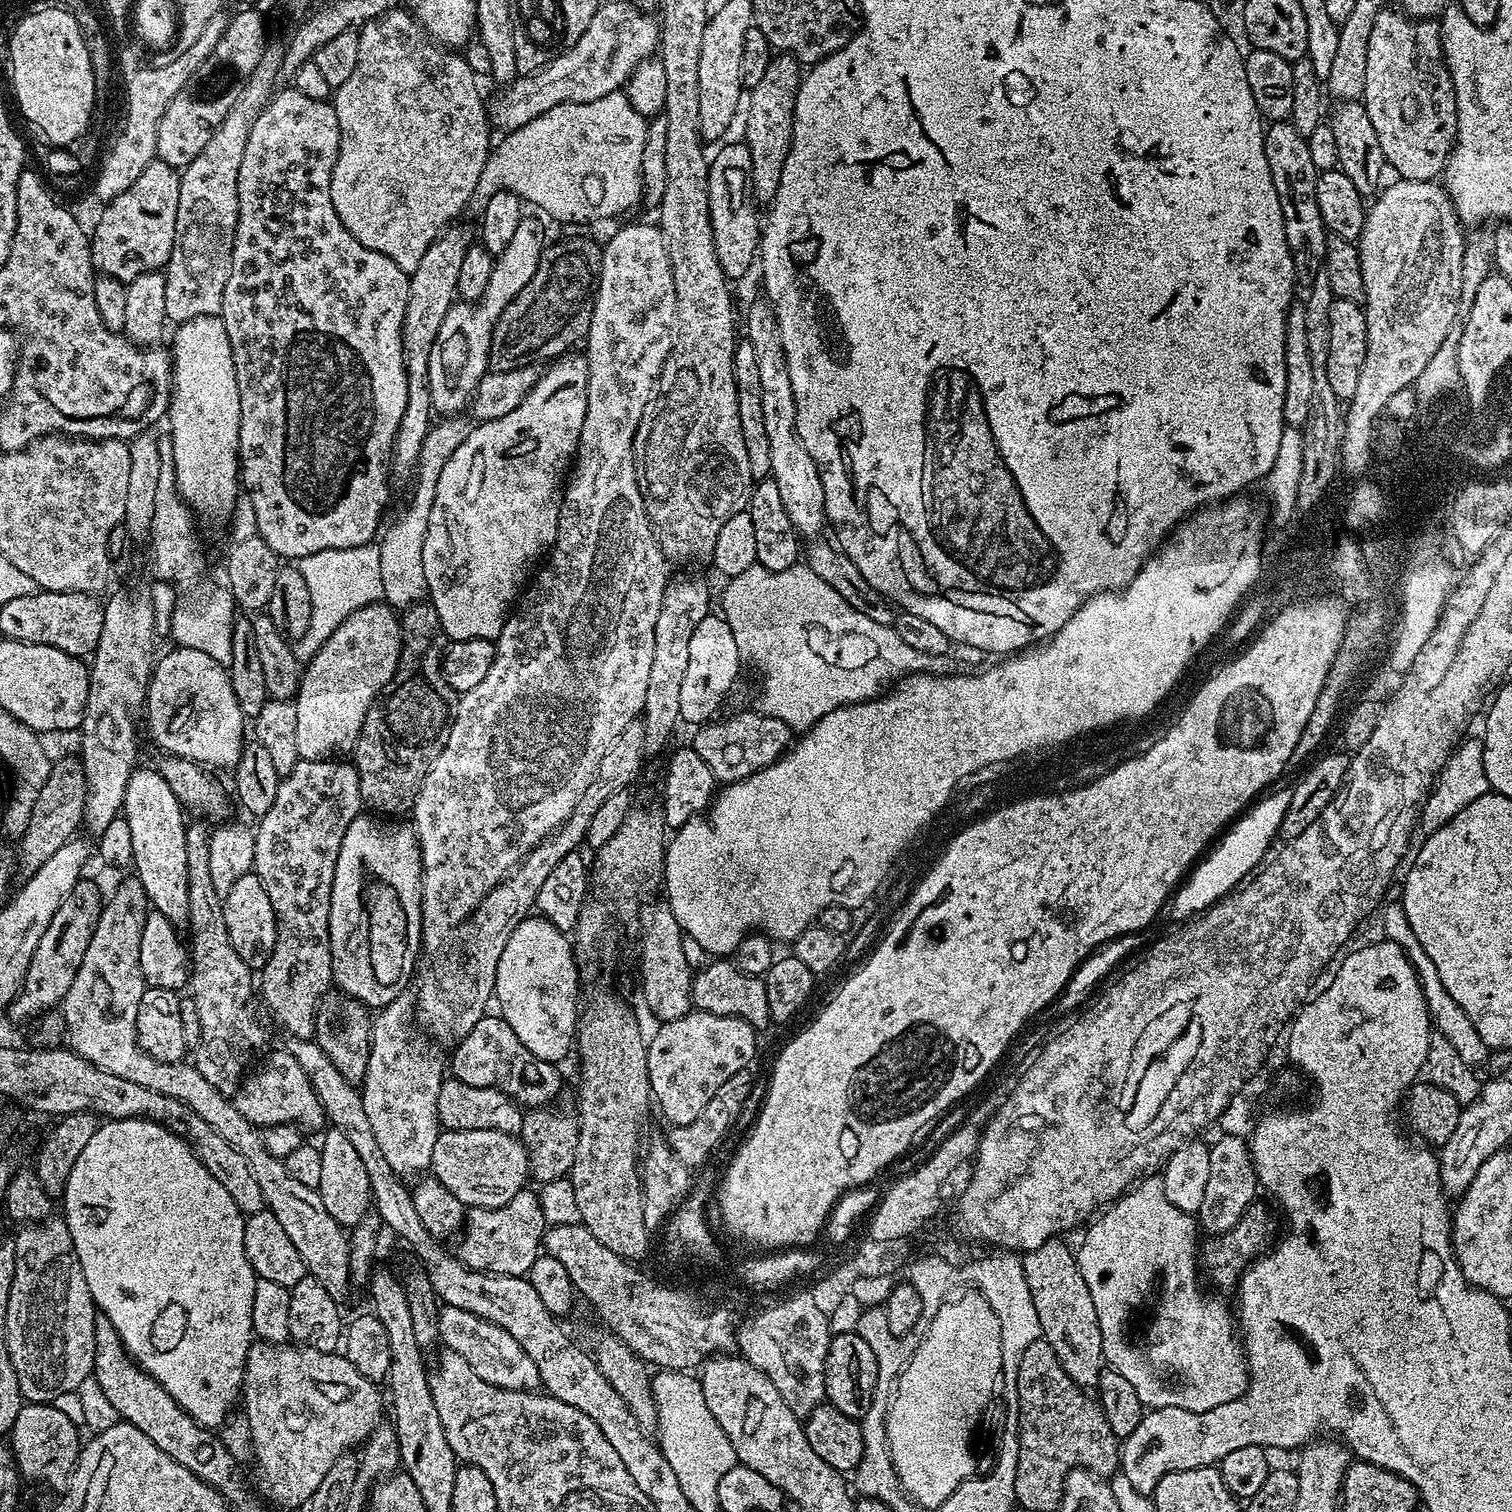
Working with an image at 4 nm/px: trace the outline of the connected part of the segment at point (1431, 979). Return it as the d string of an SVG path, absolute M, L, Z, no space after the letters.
M1403 903L1387 904L1383 905L1382 911L1379 913L1379 916L1381 915L1380 924L1384 927L1383 935L1399 946L1408 955L1409 962L1414 966L1416 975L1420 978L1422 994L1428 1007L1433 1029L1439 1035L1444 1036L1446 1042L1450 1042L1450 1046L1454 1046L1454 1050L1458 1050L1458 1054L1462 1054L1462 1062L1480 1066L1484 1059L1484 1063L1489 1059L1490 1050L1482 1042L1478 1030L1474 1030L1474 1022L1470 1022L1470 1018L1466 1018L1466 1010L1462 1010L1462 1006L1458 1006L1458 1002L1454 1002L1454 998L1450 998L1450 994L1446 994L1446 986L1442 986L1442 978L1438 978L1438 970L1434 967L1434 962L1430 962L1430 958L1426 958L1426 954L1422 950L1422 942L1418 942L1414 930L1410 930L1410 918L1406 918Z

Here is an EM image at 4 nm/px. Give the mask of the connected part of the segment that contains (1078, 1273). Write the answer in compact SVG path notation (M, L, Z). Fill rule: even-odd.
M1060 1238L1047 1240L1038 1250L1023 1253L1026 1285L1033 1299L1042 1339L1053 1348L1062 1368L1078 1387L1092 1390L1106 1366L1102 1326L1098 1326L1098 1310L1094 1310L1090 1286L1086 1286L1086 1278L1082 1278L1082 1270L1076 1264L1075 1251L1062 1241Z

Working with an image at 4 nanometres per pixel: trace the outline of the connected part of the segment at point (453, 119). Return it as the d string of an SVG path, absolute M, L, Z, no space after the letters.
M398 7L386 14L378 14L378 18L370 18L370 22L363 24L358 31L360 34L358 63L354 65L354 74L350 74L350 79L342 82L342 86L335 89L330 100L332 109L336 111L340 131L338 158L334 162L334 170L330 178L330 198L334 202L334 210L338 218L342 218L342 226L346 226L346 230L350 230L350 234L354 234L354 238L358 238L362 246L378 254L386 254L386 258L390 258L394 266L410 274L418 270L418 261L421 260L422 254L430 250L430 246L439 238L445 227L455 221L452 219L456 215L460 216L465 211L467 199L477 195L482 166L486 166L486 158L490 151L488 109L485 97L480 97L480 88L476 85L478 76L472 72L465 57L459 51L449 50L431 39L411 11Z

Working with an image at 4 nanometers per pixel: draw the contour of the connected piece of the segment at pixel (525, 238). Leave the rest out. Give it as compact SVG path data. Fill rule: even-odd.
M521 218L513 240L500 256L495 257L496 265L490 274L490 282L486 282L482 298L475 303L457 302L446 314L442 330L438 330L438 338L434 338L434 350L430 350L428 385L432 407L437 413L460 414L471 405L472 397L480 387L480 379L489 371L488 355L494 326L502 310L506 310L506 306L518 298L518 290L522 290L522 286L534 278L545 247L546 239L539 222Z

